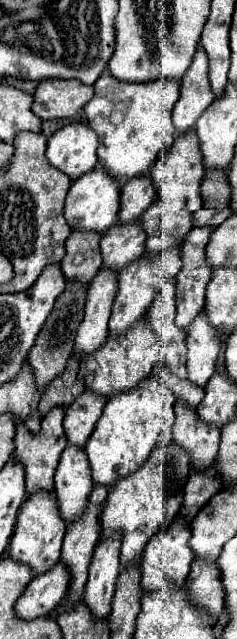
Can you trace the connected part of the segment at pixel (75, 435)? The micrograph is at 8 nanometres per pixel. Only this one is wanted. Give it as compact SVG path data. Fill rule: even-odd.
M85 390L67 408L67 416L65 416L63 426L65 426L67 440L71 444L83 446L87 442L87 438L91 436L101 412L103 412L105 402L107 402L105 396L99 396L97 392L91 392L91 390Z

